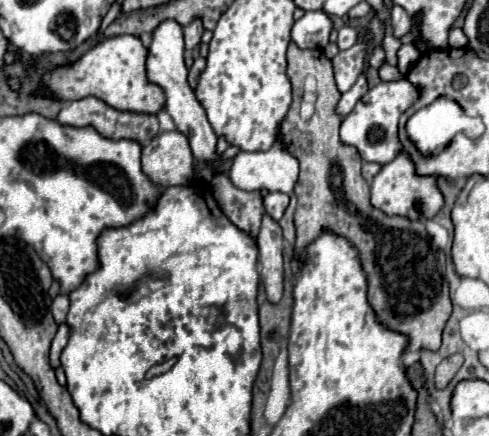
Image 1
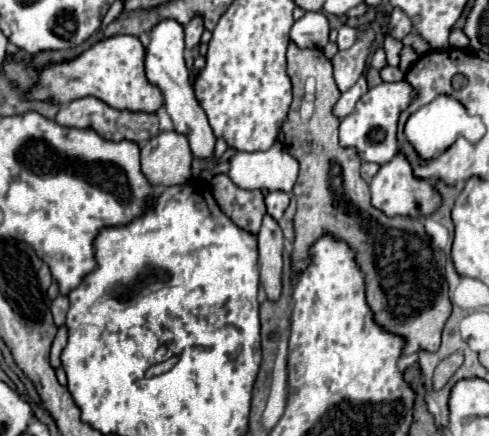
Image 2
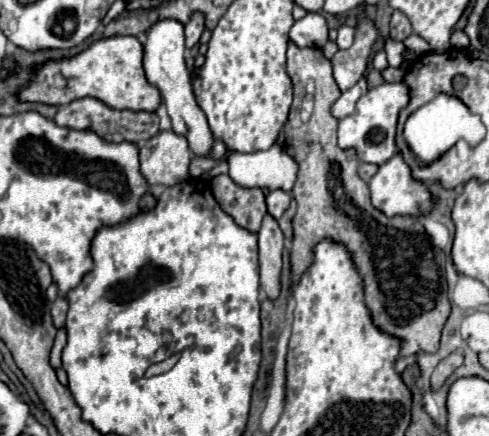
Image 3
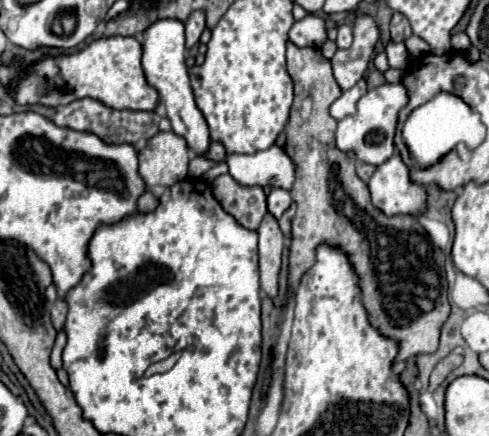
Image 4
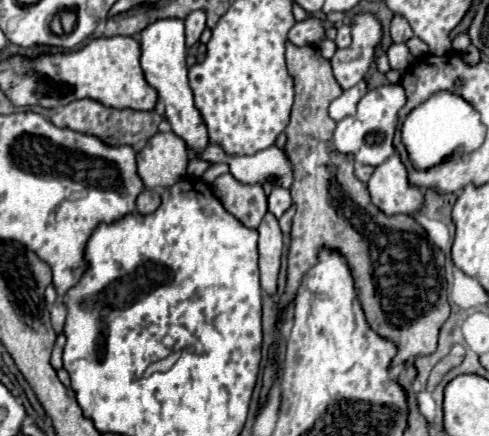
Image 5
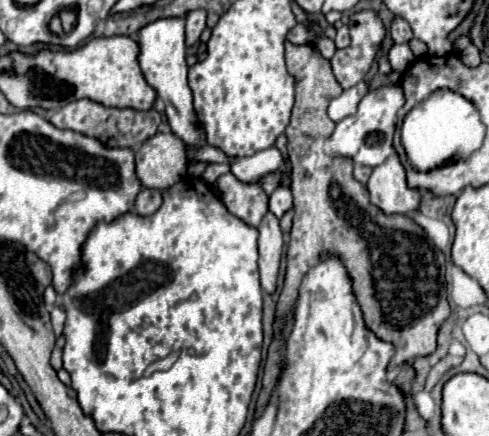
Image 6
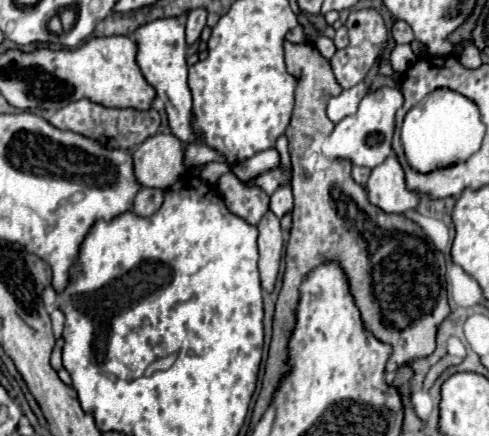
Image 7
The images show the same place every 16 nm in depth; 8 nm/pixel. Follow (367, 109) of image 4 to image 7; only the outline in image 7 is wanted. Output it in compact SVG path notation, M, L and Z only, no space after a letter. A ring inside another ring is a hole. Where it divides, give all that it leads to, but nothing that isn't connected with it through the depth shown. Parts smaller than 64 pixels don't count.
M382 86L378 90L368 92L360 102L358 112L340 120L334 132L324 140L322 144L324 156L330 160L348 158L352 160L352 164L370 166L370 168L374 168L376 164L382 164L392 154L392 134L394 134L394 124L396 124L396 110L402 104L404 104L404 96L398 86L394 88Z

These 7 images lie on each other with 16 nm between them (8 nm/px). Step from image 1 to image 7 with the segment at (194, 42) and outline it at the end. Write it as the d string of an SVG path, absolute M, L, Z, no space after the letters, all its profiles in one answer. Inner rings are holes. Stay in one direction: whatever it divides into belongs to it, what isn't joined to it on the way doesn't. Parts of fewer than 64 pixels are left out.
M196 8L196 10L188 12L188 18L186 18L186 44L188 46L192 46L200 38L204 26L206 26L206 10L204 8Z

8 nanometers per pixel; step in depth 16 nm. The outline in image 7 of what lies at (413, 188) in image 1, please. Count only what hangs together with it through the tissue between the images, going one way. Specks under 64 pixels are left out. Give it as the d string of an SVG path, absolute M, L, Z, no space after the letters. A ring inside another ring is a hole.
M396 154L388 156L382 164L372 168L366 190L370 202L388 214L404 214L408 210L416 210L420 202L420 194L416 190L406 190L404 168L400 166Z

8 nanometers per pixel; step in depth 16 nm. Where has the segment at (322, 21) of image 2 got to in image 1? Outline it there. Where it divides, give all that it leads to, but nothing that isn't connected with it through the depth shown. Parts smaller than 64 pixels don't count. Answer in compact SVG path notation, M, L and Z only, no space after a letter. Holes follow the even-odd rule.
M306 12L292 28L292 40L300 48L326 48L328 36L332 32L332 20L326 12Z

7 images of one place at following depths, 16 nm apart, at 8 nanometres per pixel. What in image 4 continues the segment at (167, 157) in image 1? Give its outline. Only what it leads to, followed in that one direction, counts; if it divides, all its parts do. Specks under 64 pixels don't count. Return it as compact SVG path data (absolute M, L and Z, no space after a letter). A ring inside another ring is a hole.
M158 132L138 152L138 162L148 188L172 186L188 178L190 148L182 136L174 132Z

